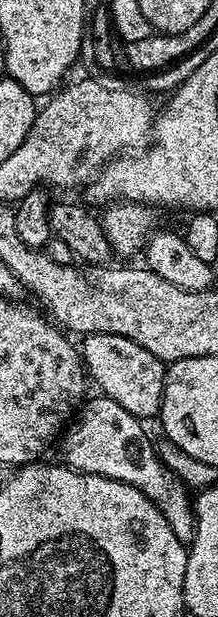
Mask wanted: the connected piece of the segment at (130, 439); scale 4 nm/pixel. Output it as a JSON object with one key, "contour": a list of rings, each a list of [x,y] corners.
{"contour":[[[105,395],[90,400],[81,408],[78,423],[71,424],[60,441],[61,462],[78,472],[110,477],[143,492],[166,517],[174,535],[185,543],[195,538],[194,503],[185,483],[161,461],[153,440],[150,441],[143,422],[122,405]]]}

